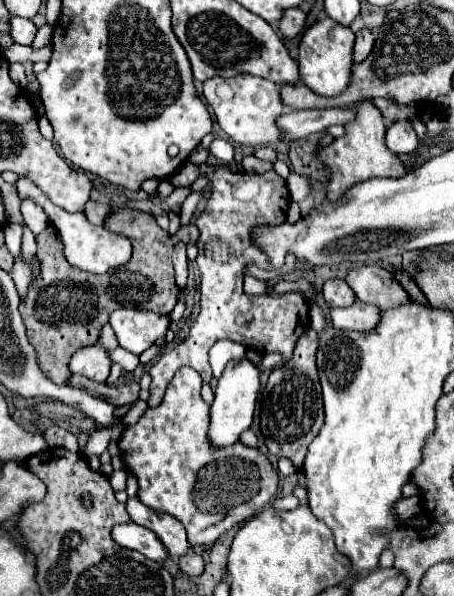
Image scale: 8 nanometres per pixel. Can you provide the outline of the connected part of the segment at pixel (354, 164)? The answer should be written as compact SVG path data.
M363 100L353 104L355 108L355 120L345 124L345 136L335 138L327 148L323 148L317 154L317 160L327 166L329 178L327 178L327 200L337 202L343 192L359 182L365 182L369 178L399 178L405 174L403 164L399 164L399 158L385 146L385 122L381 116L381 110L371 102Z

